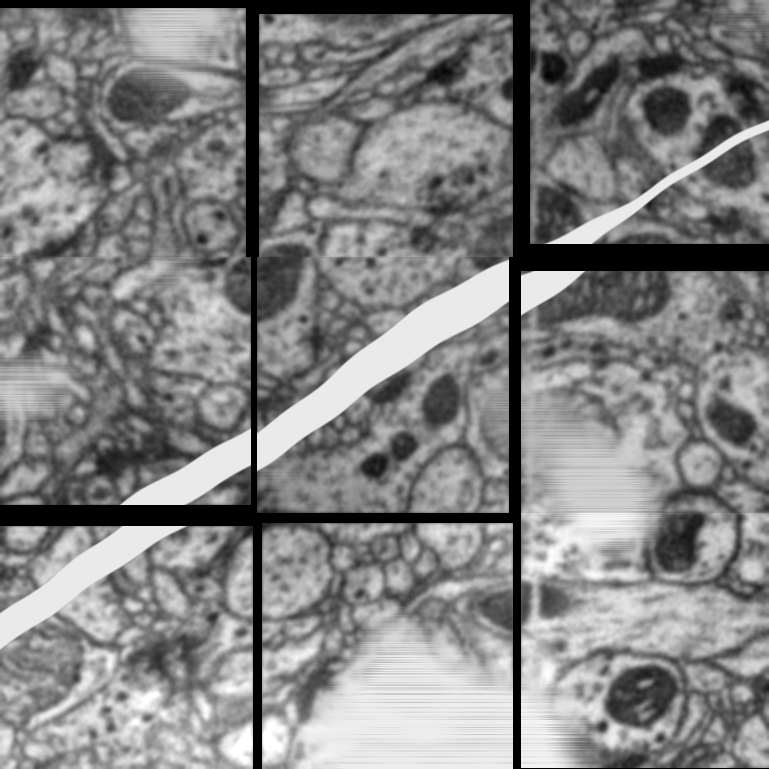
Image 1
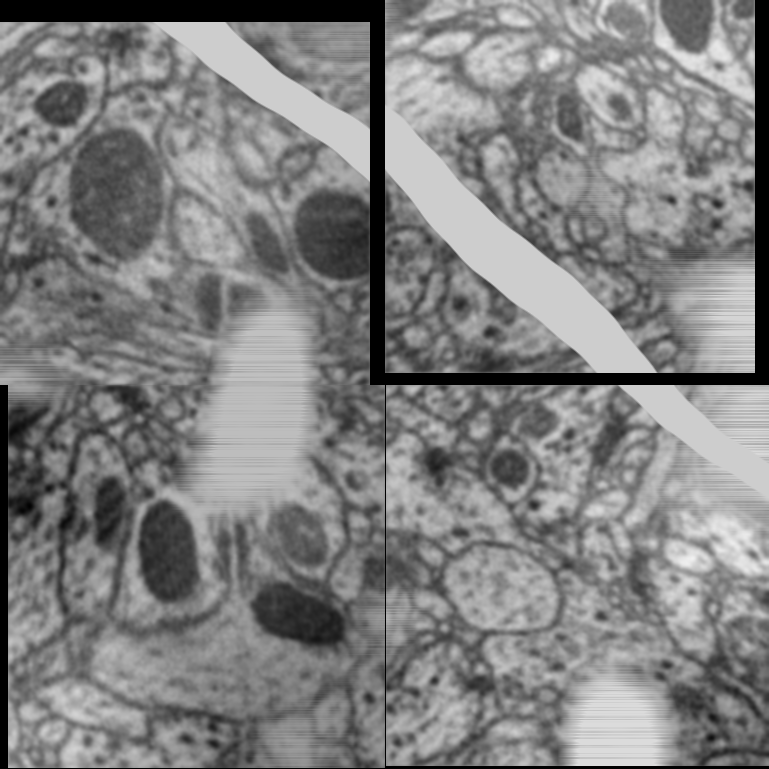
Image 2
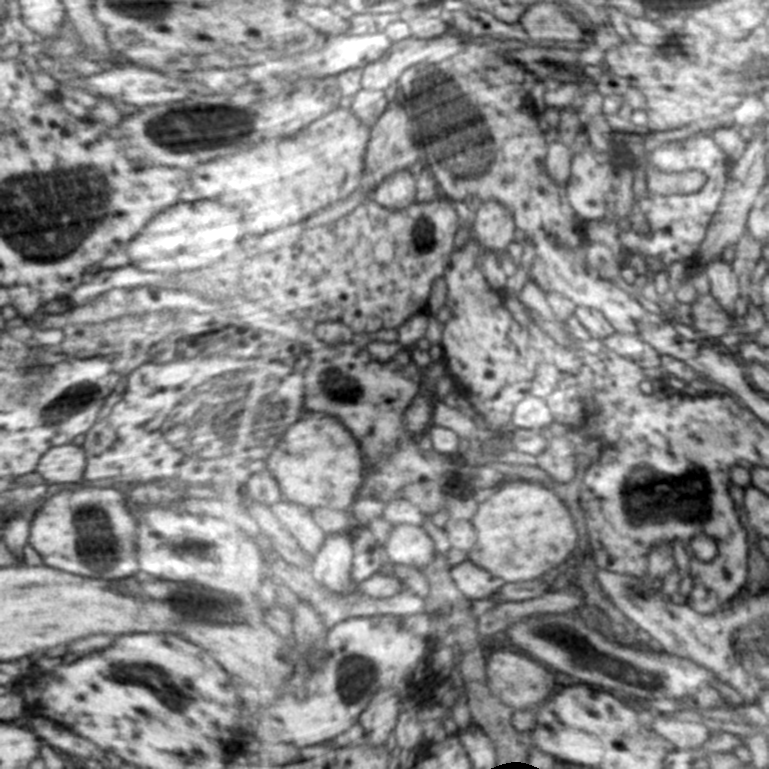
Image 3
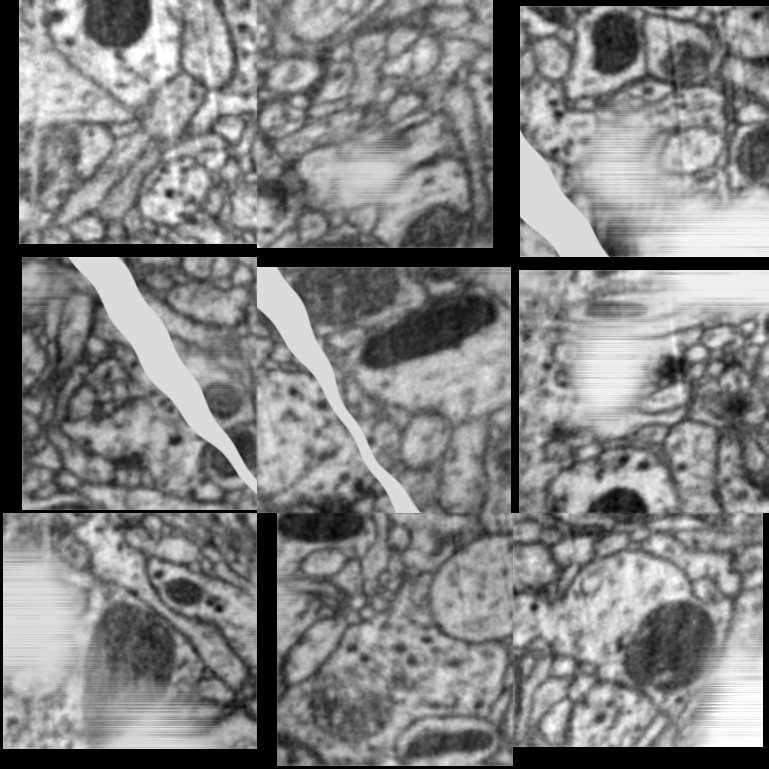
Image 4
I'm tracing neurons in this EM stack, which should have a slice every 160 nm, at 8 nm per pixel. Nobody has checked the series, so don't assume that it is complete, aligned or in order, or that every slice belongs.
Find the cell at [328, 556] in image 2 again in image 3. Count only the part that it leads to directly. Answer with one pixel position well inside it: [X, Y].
[318, 459]

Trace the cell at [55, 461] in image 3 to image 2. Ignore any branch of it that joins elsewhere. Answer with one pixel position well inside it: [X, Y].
[104, 406]

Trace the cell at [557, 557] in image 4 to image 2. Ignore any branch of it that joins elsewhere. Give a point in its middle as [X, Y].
[451, 44]

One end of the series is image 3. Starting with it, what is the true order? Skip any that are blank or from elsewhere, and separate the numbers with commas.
3, 1, 2, 4

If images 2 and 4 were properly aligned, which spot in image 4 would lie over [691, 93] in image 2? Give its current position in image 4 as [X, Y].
[616, 114]

